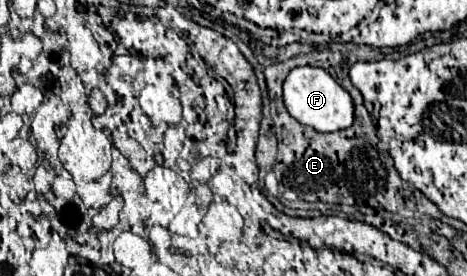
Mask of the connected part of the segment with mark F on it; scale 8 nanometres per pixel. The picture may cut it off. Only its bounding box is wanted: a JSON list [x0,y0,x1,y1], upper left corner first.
[284,67,354,131]

